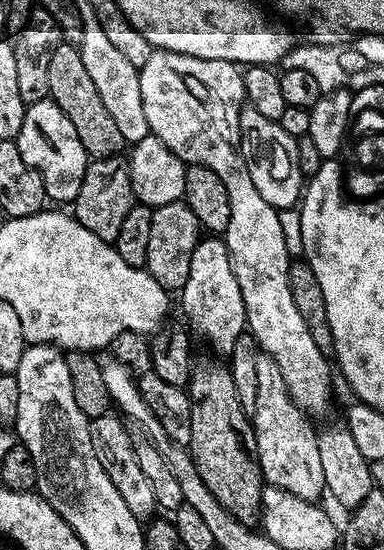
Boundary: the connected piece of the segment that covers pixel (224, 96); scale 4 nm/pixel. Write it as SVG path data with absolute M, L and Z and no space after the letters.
M160 48L151 51L149 62L145 62L145 66L139 69L139 81L141 82L141 102L145 105L145 122L149 122L150 135L161 138L161 142L165 142L165 146L169 146L169 150L173 150L173 154L177 154L177 158L181 158L184 164L209 166L209 170L213 170L213 174L217 174L217 178L221 178L221 182L225 182L225 190L229 190L229 214L231 217L229 218L229 226L225 233L225 239L227 241L227 249L231 255L233 274L237 274L237 286L241 286L241 298L245 298L247 327L251 335L254 336L256 344L259 345L260 349L266 355L271 356L277 362L277 367L280 368L281 374L285 377L285 386L289 386L289 394L293 398L293 402L297 402L297 406L301 411L308 414L325 411L327 403L331 400L331 372L333 376L333 368L329 363L328 353L317 350L317 342L313 342L313 337L309 335L309 326L305 326L305 321L301 319L301 313L297 310L296 304L293 303L293 294L289 294L289 270L291 269L293 259L285 248L285 237L281 232L281 224L278 222L279 213L276 208L269 206L269 202L265 202L265 198L261 198L261 193L257 191L257 186L253 186L253 178L249 178L247 164L243 160L243 155L239 152L239 110L245 104L243 72L236 65L225 62L224 60L193 58L189 54L177 54L176 52Z

